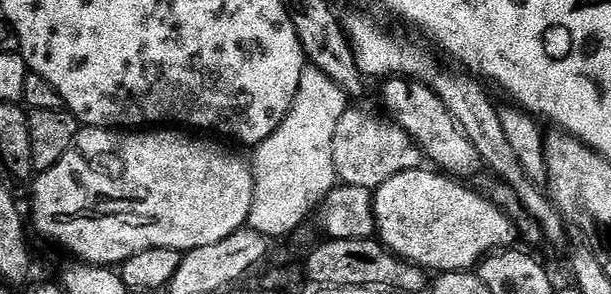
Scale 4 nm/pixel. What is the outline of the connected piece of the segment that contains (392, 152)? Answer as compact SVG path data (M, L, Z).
M347 109L336 125L336 137L332 137L332 161L342 183L377 189L392 177L405 171L416 171L423 166L421 148L395 122L377 119L366 111Z

